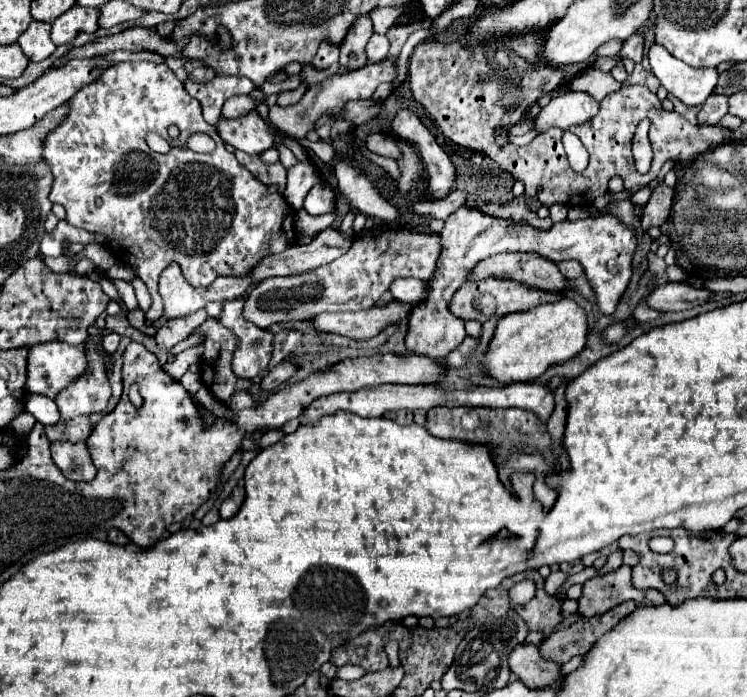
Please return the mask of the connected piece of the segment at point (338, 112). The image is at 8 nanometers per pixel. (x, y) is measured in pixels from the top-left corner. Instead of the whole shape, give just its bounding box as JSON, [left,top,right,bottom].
[269,57,396,139]

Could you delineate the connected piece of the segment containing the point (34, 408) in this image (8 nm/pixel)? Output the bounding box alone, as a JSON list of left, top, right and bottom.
[26,395,60,423]

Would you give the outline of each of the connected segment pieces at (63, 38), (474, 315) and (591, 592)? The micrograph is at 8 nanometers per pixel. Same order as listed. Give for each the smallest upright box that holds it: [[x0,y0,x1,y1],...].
[[52,5,98,45],[450,281,492,323],[578,565,644,619]]

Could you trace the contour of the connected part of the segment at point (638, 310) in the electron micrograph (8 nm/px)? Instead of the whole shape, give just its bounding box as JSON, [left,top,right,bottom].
[634,300,661,323]

